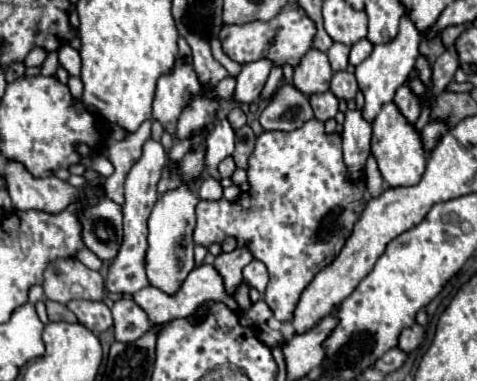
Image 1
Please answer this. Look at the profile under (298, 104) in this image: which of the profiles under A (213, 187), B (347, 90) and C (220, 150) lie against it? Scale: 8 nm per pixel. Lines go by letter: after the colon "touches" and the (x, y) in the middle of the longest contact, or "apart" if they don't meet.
A: apart
B: apart
C: apart

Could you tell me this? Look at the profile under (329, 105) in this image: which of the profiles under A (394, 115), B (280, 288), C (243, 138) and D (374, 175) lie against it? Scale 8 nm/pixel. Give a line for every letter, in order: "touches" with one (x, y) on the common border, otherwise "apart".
A: apart
B: touches (318, 119)
C: apart
D: apart

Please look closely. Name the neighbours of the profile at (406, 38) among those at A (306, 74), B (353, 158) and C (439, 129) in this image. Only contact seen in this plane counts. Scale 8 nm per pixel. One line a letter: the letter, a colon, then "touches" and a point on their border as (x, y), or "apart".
A: apart
B: touches (362, 115)
C: apart

